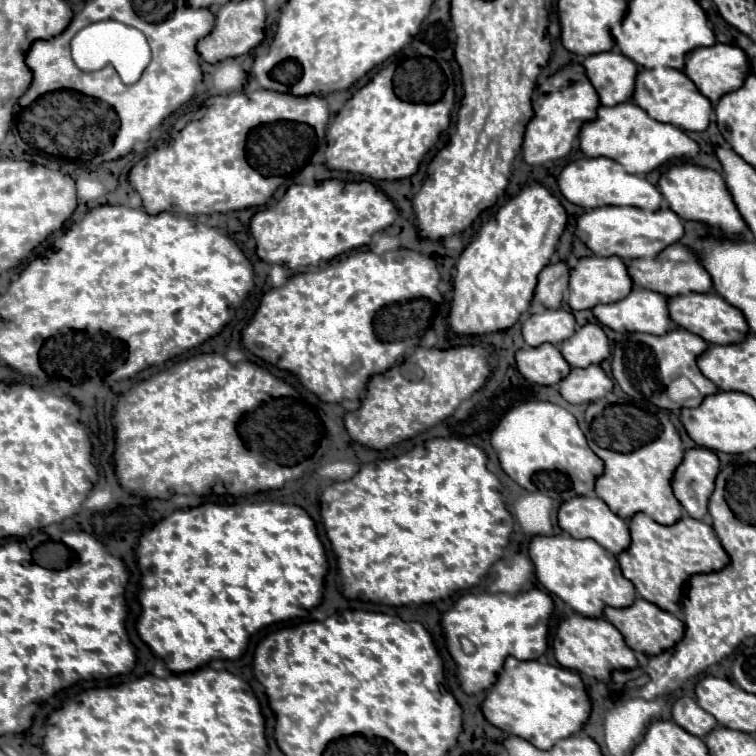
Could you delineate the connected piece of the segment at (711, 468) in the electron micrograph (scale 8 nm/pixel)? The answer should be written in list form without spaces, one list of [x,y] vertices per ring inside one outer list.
[[[691,448],[675,470],[673,492],[685,512],[695,520],[705,520],[707,502],[719,474],[719,458],[713,450]]]

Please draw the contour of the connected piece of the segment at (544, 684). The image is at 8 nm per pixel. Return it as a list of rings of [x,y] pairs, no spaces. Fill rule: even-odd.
[[[509,656],[497,682],[487,692],[481,710],[485,718],[503,732],[529,740],[541,750],[549,750],[559,740],[577,734],[585,726],[591,714],[591,698],[577,672]]]

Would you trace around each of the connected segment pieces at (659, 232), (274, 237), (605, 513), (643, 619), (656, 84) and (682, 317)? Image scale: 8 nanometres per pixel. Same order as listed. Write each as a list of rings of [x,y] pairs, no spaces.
[[[601,206],[587,210],[579,220],[577,228],[589,236],[587,246],[597,256],[619,256],[623,260],[653,258],[659,256],[667,246],[675,244],[683,236],[683,222],[673,210],[647,212],[641,208],[621,208],[621,206]]]
[[[331,178],[319,184],[293,184],[273,208],[261,210],[253,216],[251,236],[257,242],[257,256],[263,262],[281,264],[295,270],[295,268],[315,266],[317,262],[331,260],[353,248],[367,246],[375,232],[391,226],[397,218],[399,218],[399,208],[385,192],[377,190],[371,182],[341,182]]]
[[[575,496],[573,500],[565,502],[559,508],[557,520],[559,520],[559,528],[565,530],[567,534],[571,534],[573,538],[591,538],[613,554],[621,554],[631,544],[627,522],[623,518],[619,518],[615,512],[611,512],[609,506],[597,496]]]
[[[637,600],[629,608],[605,608],[605,618],[623,634],[631,650],[647,654],[647,656],[657,656],[663,650],[669,650],[683,638],[683,632],[685,632],[685,624],[677,616],[657,608],[655,604],[647,600]]]
[[[655,68],[655,70],[639,70],[637,74],[637,86],[633,100],[655,120],[679,126],[683,130],[691,132],[703,132],[709,126],[709,116],[713,110],[713,104],[709,98],[705,98],[697,86],[681,72],[673,68]]]
[[[709,292],[709,294],[681,294],[669,298],[669,314],[675,324],[681,328],[701,336],[709,344],[739,344],[747,338],[749,326],[743,316],[743,312],[729,302],[725,302],[719,294]]]

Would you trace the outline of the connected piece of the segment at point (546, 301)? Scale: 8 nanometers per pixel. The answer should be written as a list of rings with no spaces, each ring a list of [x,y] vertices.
[[[565,260],[549,264],[541,270],[535,298],[545,308],[559,308],[561,306],[563,290],[569,288],[569,272],[571,272],[571,266]]]

